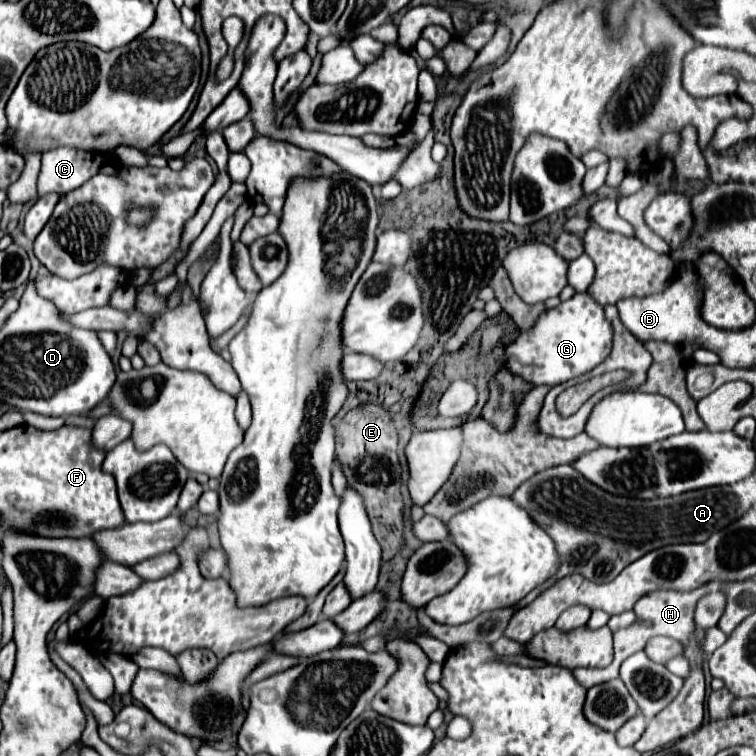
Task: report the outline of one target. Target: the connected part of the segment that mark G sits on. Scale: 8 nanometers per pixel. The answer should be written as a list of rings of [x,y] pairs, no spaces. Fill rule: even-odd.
[[[578,292],[554,310],[546,310],[534,328],[522,330],[516,342],[506,348],[504,366],[534,386],[558,386],[604,362],[612,350],[612,336],[614,330],[604,316],[604,308],[588,292]]]

